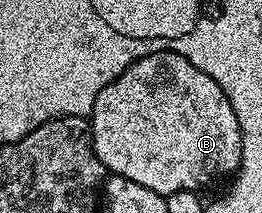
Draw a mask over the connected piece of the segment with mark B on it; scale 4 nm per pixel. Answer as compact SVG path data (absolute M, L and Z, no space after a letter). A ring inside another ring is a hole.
M146 66L126 68L124 74L120 74L112 82L108 82L105 92L96 94L94 108L90 111L88 117L94 149L107 173L111 176L128 178L128 182L136 182L138 185L146 187L147 190L156 190L156 194L164 197L177 191L192 191L198 194L202 192L201 188L206 188L209 184L224 179L225 176L227 178L233 177L242 161L240 122L236 122L236 110L232 110L232 104L228 102L228 98L224 98L224 90L220 90L220 86L216 86L215 80L208 78L208 74L204 74L204 70L196 70L189 66L178 66L182 68L174 68L171 72L165 72L162 68L142 67Z

